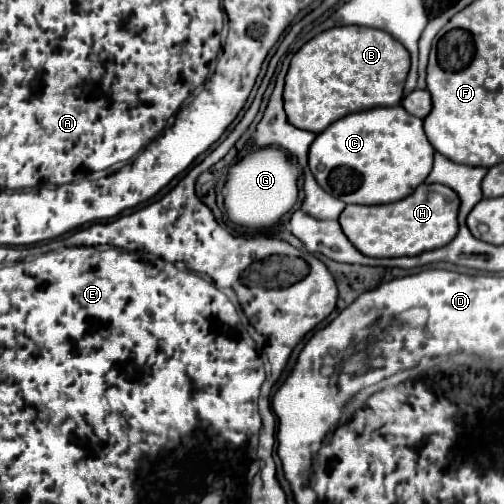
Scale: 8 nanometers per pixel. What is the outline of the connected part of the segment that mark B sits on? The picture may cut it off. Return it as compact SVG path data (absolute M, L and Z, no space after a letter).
M343 25L305 43L291 59L285 77L285 113L297 129L321 133L333 121L373 107L397 105L409 73L409 51L381 29Z

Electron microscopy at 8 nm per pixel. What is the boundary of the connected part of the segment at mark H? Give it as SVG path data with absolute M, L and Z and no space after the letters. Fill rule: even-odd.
M423 183L409 197L385 205L347 205L339 217L347 239L367 257L405 257L443 247L457 235L459 195L445 185Z

